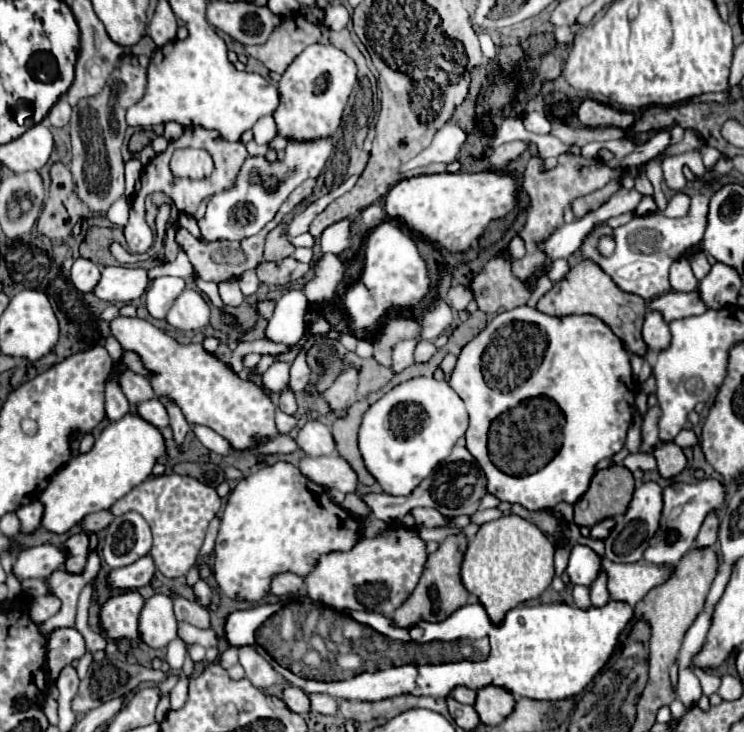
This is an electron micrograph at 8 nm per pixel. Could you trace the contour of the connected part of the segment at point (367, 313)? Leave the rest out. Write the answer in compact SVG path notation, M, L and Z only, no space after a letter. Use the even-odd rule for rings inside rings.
M391 219L379 224L369 234L367 246L365 246L363 276L361 276L359 282L349 286L349 290L343 296L343 306L345 306L345 312L351 318L351 330L355 332L355 336L373 340L379 334L379 322L389 308L393 308L393 306L397 306L397 308L417 308L417 304L425 298L427 292L429 292L429 276L427 276L425 260L419 256L412 235L408 231L406 232L402 226L400 227L396 220Z

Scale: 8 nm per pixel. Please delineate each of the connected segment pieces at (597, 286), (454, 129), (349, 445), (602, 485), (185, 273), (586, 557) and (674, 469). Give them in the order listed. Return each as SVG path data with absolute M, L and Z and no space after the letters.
M585 258L569 268L567 276L553 284L553 288L537 302L537 310L549 316L569 316L569 314L595 314L611 326L611 330L621 338L623 346L631 354L645 356L647 346L641 338L641 326L645 318L645 300L635 294L623 292L611 276L607 276L593 260Z
M447 122L447 126L443 126L443 128L435 134L431 146L429 146L427 150L423 150L419 156L415 156L413 160L409 160L409 162L403 166L403 170L427 166L427 164L431 164L431 162L443 162L443 164L457 162L457 154L459 154L459 150L461 150L461 144L465 142L465 138L467 138L467 136L465 136L465 132L463 132L459 126Z
M359 400L355 402L345 416L337 418L337 422L333 424L333 438L337 442L337 450L343 458L347 458L347 462L351 464L351 468L359 474L359 480L367 486L375 484L375 478L369 474L369 470L365 468L365 462L363 462L363 456L359 452L359 446L357 446L357 432L359 432L359 424L361 424L361 418L365 414L365 410L369 408L371 404L367 400Z
M611 464L599 470L589 484L589 490L575 502L577 526L595 526L605 518L615 518L627 510L635 490L633 474L623 464Z
M178 250L177 260L175 262L165 262L165 264L161 264L157 268L151 268L149 278L155 280L157 276L181 276L187 282L193 282L193 268L191 268L187 256L183 254L183 250Z
M573 546L567 574L573 584L591 586L601 574L601 558L589 546Z
M661 442L661 444L657 444L653 454L657 458L659 472L661 472L663 478L673 478L687 466L687 458L685 458L683 450L675 442Z

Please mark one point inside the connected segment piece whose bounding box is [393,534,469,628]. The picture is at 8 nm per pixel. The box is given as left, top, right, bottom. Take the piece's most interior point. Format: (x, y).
(440, 591)

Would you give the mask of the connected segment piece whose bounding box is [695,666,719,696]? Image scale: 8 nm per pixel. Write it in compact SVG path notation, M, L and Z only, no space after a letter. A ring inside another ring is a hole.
M695 666L695 676L699 678L701 682L701 688L703 688L703 694L705 696L711 696L713 692L719 690L719 676L713 676L713 674L707 674L705 670L701 670L699 666Z

